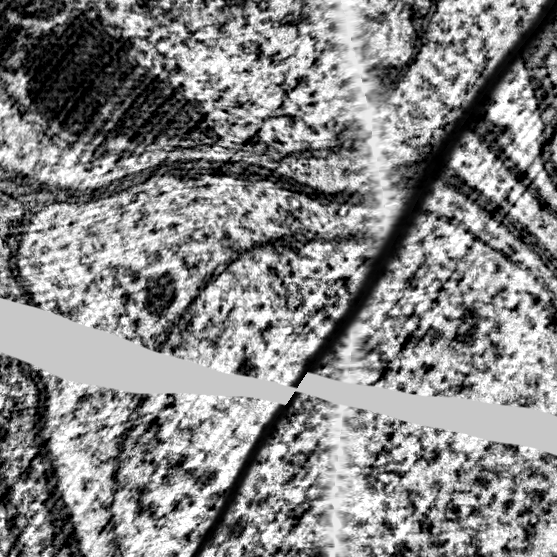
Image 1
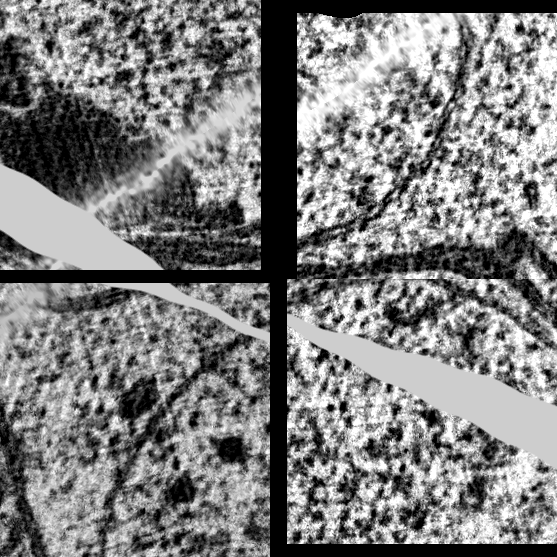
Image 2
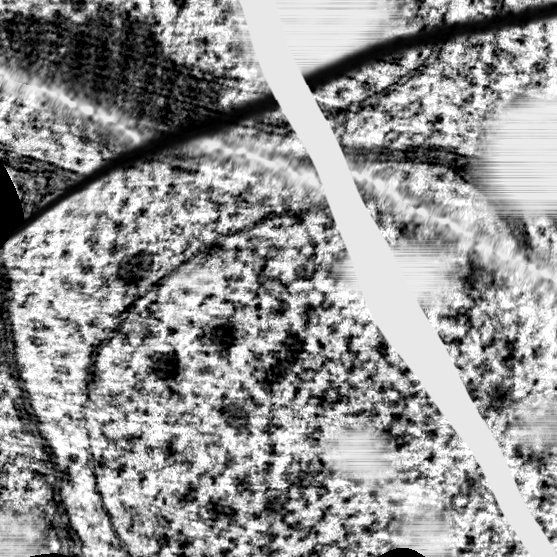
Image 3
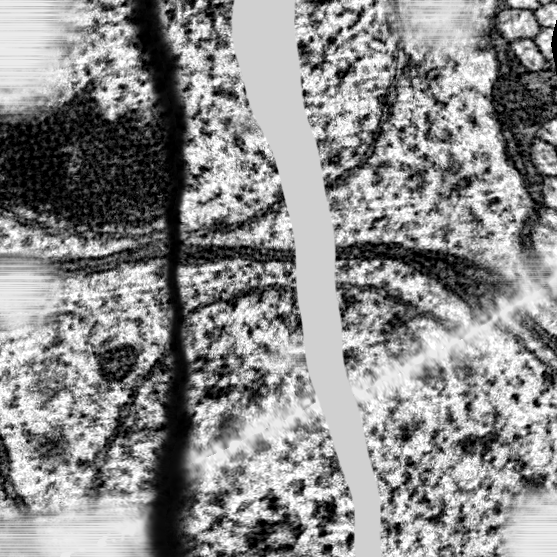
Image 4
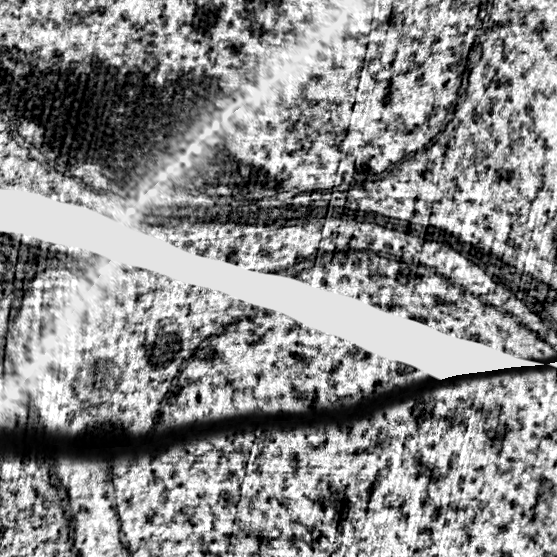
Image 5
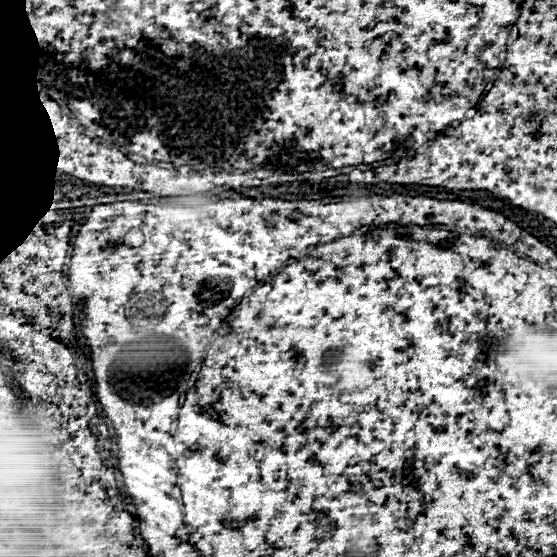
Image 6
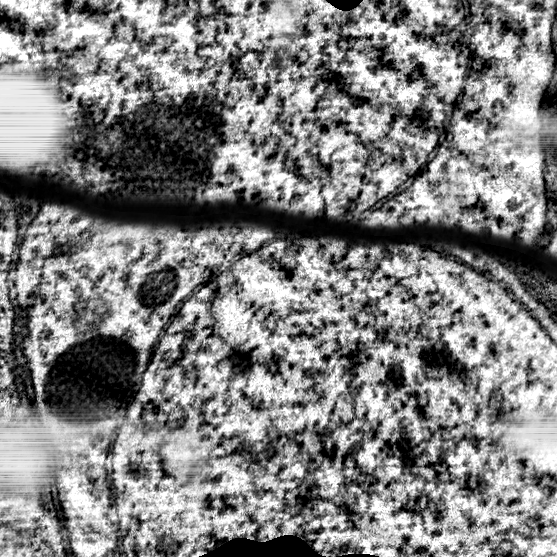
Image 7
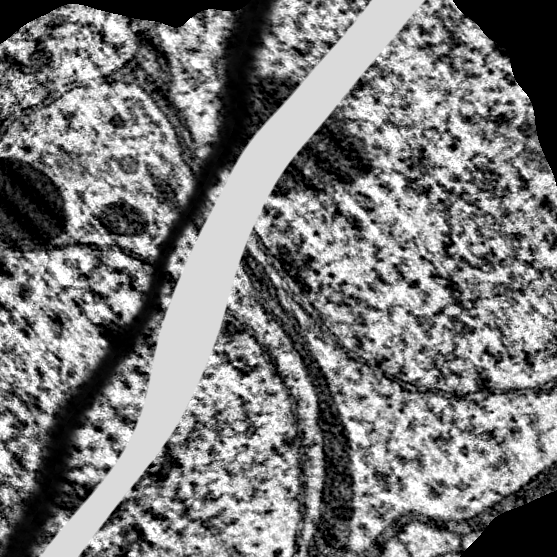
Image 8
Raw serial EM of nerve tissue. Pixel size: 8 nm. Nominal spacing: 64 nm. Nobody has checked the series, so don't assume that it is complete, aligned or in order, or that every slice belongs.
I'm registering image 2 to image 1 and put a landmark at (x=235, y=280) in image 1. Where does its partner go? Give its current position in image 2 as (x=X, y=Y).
(x=214, y=379)

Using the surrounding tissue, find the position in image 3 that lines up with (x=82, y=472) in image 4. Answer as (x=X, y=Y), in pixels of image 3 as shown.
(x=76, y=366)

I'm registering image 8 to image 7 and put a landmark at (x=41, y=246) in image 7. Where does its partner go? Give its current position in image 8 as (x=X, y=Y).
(x=114, y=100)

